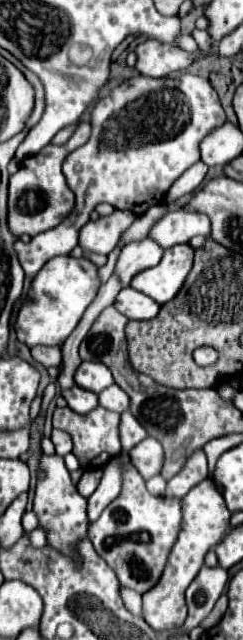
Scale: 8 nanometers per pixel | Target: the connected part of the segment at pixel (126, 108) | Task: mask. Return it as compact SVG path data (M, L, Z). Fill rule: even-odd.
M184 74L180 78L146 78L146 76L132 76L122 86L114 88L112 94L102 98L92 110L92 136L90 140L74 150L64 162L64 176L68 186L76 194L74 212L60 222L56 228L50 228L30 240L30 244L16 242L20 264L26 276L34 278L40 268L54 256L68 256L72 248L78 244L80 228L90 220L90 212L96 204L108 202L116 210L130 210L136 216L144 214L150 206L162 204L168 188L172 182L188 170L192 164L200 160L200 142L210 134L210 130L222 126L226 122L226 114L220 106L218 94L208 84L208 80L192 74Z

